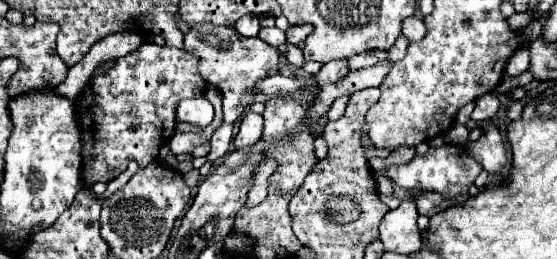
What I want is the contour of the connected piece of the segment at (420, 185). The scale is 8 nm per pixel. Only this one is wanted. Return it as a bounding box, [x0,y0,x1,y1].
[382,144,482,200]

